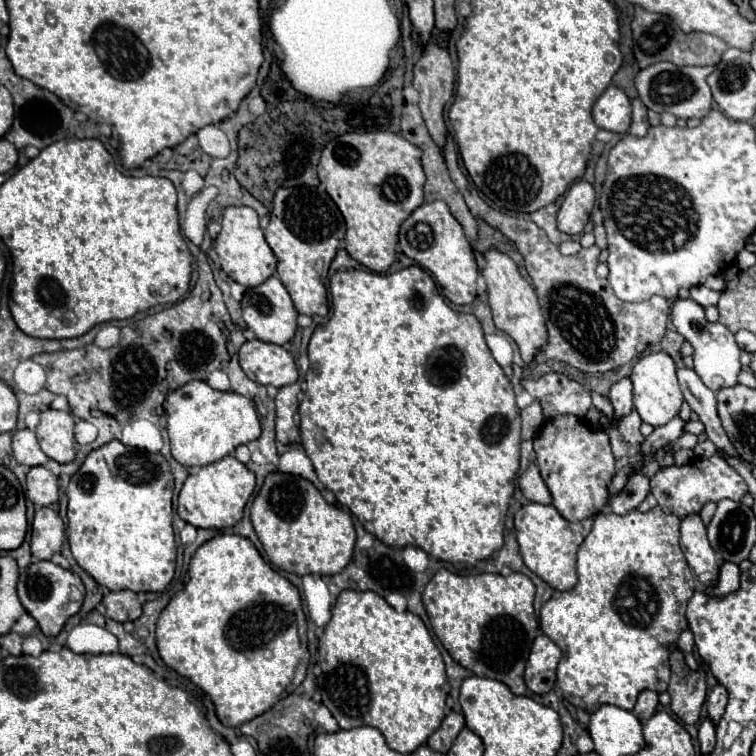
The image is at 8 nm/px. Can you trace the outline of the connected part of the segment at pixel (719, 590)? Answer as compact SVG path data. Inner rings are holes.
M724 562L720 568L720 578L718 584L712 588L706 588L706 594L710 596L726 596L740 586L740 570L734 562Z

